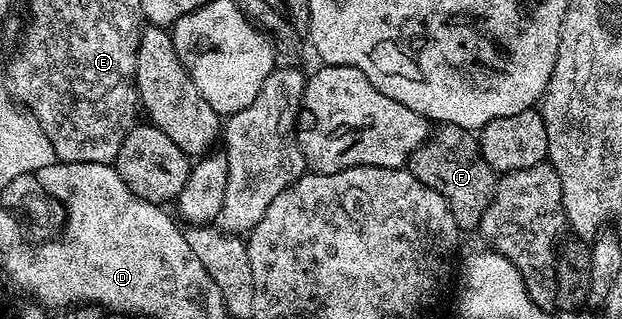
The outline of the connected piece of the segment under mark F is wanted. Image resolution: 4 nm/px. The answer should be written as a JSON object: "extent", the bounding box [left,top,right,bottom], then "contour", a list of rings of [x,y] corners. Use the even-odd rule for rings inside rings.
{"extent":[407,123,498,232],"contour":[[[450,123],[438,126],[418,151],[409,159],[407,170],[427,189],[439,193],[451,209],[462,232],[480,228],[483,213],[497,192],[498,172],[494,171],[481,152],[478,136],[470,128],[456,127]]]}

